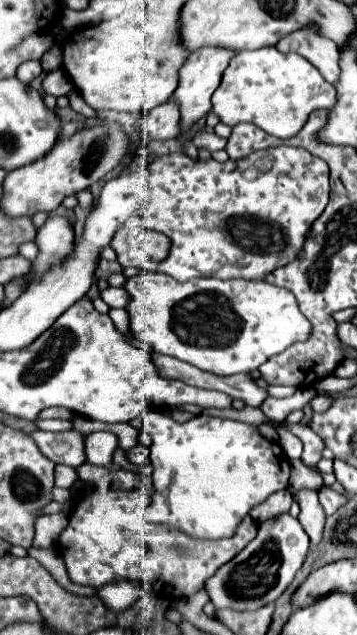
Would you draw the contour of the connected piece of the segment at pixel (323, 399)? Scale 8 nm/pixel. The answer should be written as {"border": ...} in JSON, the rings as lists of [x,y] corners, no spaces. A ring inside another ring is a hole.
{"border":[[[314,395],[314,397],[308,401],[308,407],[310,407],[314,413],[326,411],[326,409],[330,407],[330,397],[326,397],[326,395]]]}

